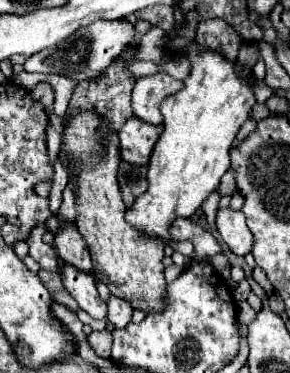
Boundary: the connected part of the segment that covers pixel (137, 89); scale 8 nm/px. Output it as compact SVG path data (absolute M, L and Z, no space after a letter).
M157 73L157 75L149 75L149 77L139 77L135 81L133 87L133 113L135 117L153 123L153 125L161 125L163 117L159 113L159 105L167 95L177 93L183 87L183 81L173 79L167 73Z

